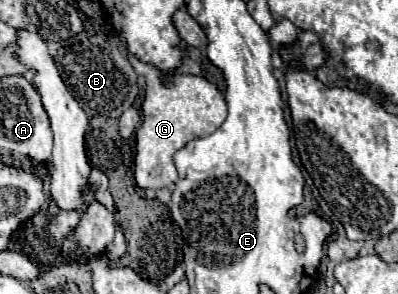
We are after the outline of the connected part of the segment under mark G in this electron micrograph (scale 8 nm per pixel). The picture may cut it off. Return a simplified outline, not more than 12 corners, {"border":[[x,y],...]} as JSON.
{"border":[[131,60],[145,78],[135,182],[177,182],[173,154],[227,116],[205,78]]}

